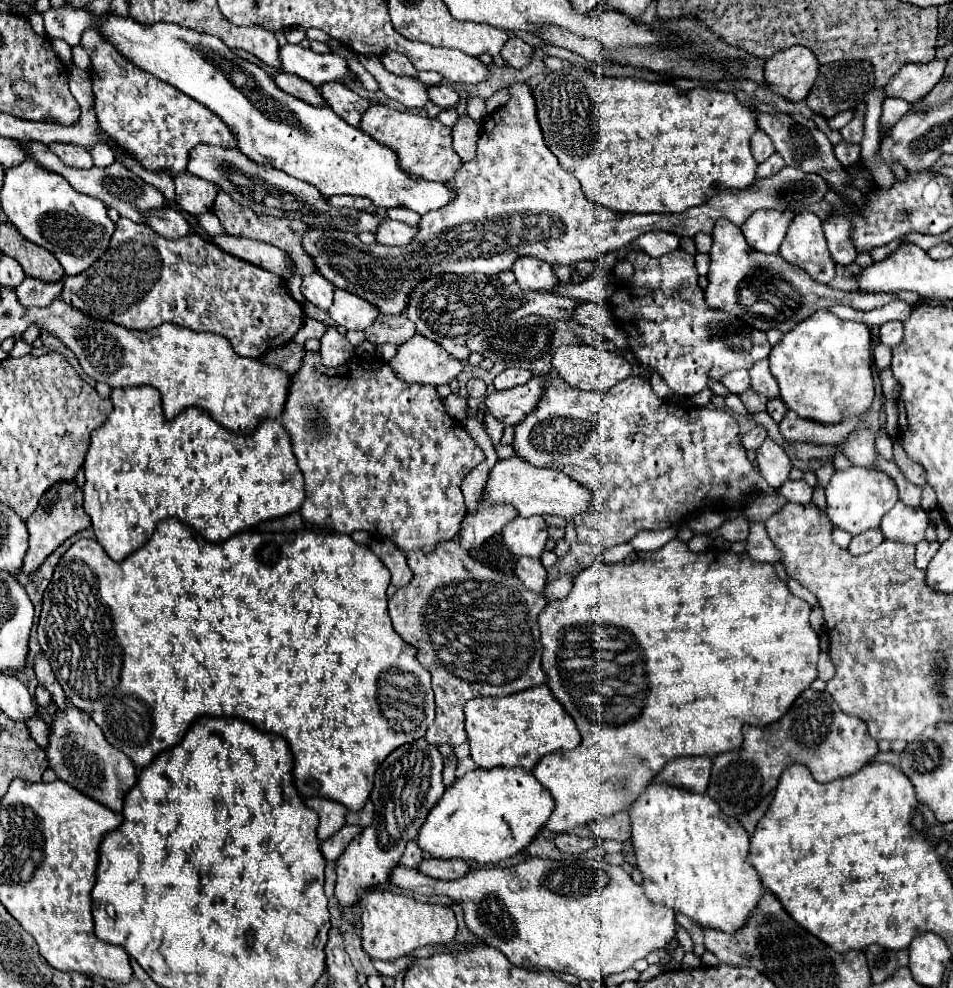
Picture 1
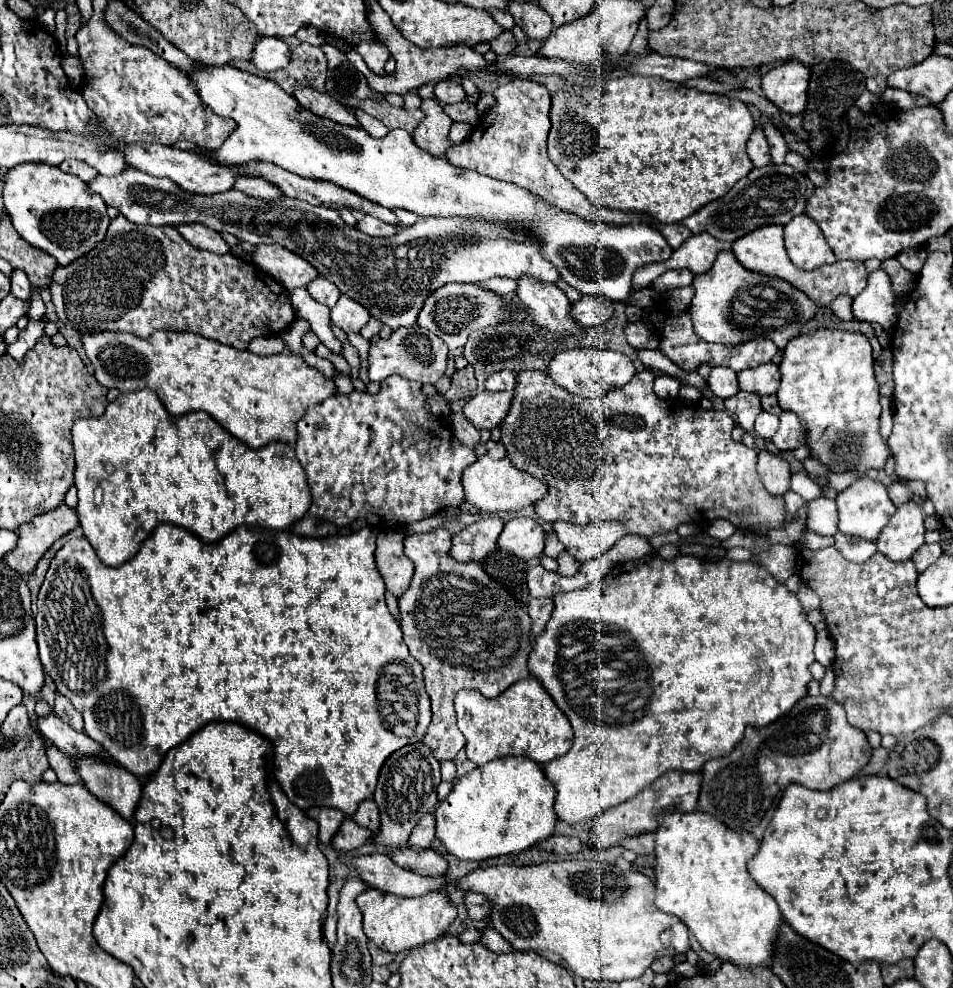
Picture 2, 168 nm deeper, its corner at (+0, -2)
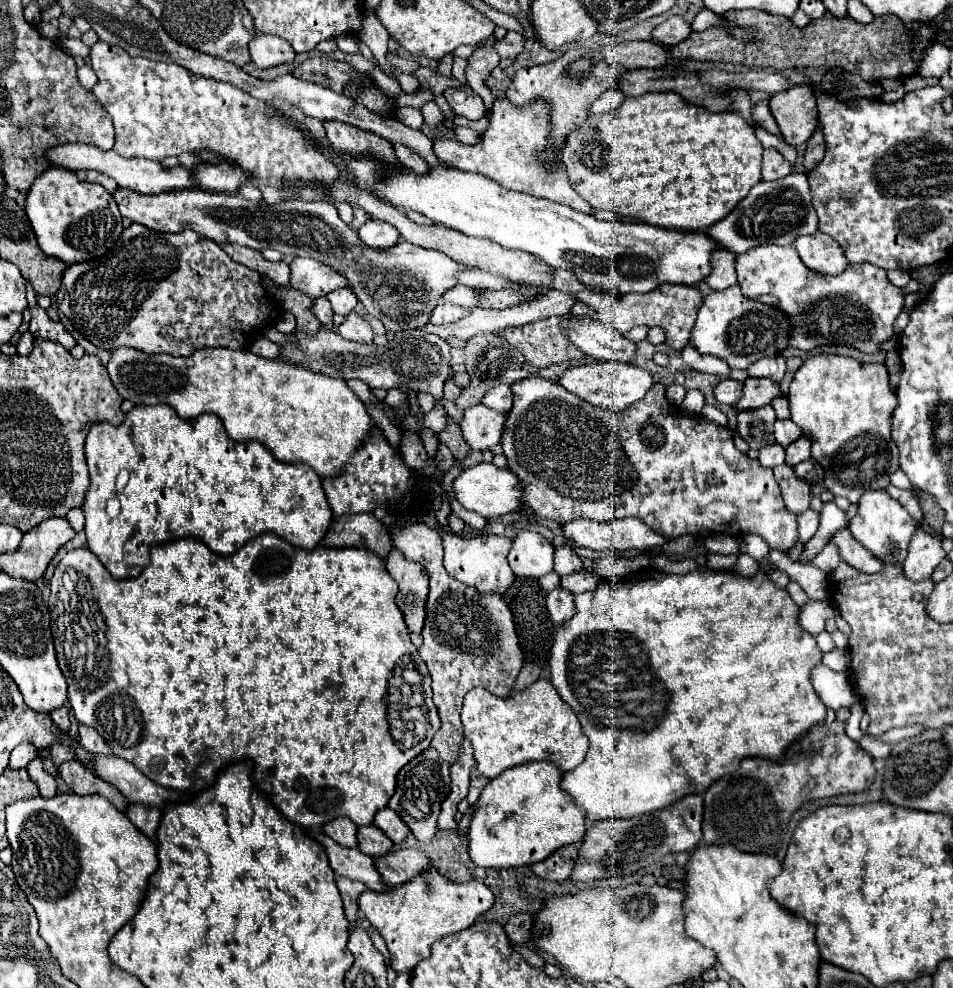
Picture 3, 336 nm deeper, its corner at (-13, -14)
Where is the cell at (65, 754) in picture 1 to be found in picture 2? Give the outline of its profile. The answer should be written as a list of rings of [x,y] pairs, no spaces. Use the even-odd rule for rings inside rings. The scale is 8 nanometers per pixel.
[[[79,759],[77,769],[83,783],[97,799],[113,807],[119,815],[123,815],[123,819],[133,817],[141,799],[141,783],[135,775],[111,761],[101,763],[99,759]]]

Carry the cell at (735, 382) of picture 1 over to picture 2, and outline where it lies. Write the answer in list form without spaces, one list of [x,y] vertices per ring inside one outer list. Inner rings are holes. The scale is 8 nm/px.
[[[713,367],[711,375],[707,377],[707,385],[721,399],[727,399],[729,395],[735,395],[739,391],[737,373],[729,367]]]

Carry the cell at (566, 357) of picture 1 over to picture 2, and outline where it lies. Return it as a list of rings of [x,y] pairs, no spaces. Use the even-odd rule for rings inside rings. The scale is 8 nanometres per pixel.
[[[583,347],[583,349],[569,349],[569,351],[557,353],[551,359],[547,373],[557,385],[567,389],[569,393],[575,393],[581,397],[603,397],[611,389],[617,389],[617,387],[623,387],[625,383],[629,383],[631,377],[635,375],[635,365],[623,353]]]

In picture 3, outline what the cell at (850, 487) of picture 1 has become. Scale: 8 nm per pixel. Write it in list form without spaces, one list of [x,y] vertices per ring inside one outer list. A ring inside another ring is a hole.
[[[866,491],[858,503],[858,513],[850,521],[850,533],[856,541],[860,541],[868,551],[872,551],[884,563],[902,563],[908,551],[910,535],[916,529],[914,519],[908,511],[892,499],[886,491]]]

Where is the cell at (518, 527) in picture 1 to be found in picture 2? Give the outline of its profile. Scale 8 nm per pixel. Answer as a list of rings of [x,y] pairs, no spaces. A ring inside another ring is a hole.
[[[515,517],[505,523],[499,535],[499,549],[519,557],[519,559],[533,559],[543,553],[545,531],[535,519]]]

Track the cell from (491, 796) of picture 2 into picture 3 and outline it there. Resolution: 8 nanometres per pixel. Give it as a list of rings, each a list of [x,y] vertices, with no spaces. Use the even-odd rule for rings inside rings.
[[[532,761],[494,777],[480,793],[468,825],[468,855],[478,867],[510,869],[540,863],[556,849],[580,843],[586,831],[584,811],[560,789],[562,773],[554,763]]]

